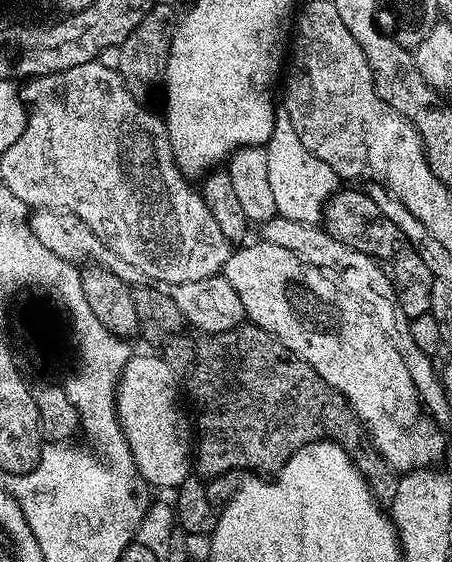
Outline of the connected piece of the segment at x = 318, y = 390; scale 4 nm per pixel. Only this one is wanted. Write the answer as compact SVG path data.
M246 322L227 332L216 332L197 345L194 366L189 369L190 404L198 419L196 428L196 468L203 477L245 470L250 474L276 474L304 446L317 440L331 440L350 455L358 473L370 485L374 499L388 506L396 495L399 473L378 455L362 421L354 415L350 403L338 393L308 362L288 351L272 333Z

